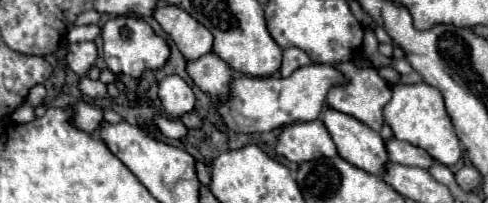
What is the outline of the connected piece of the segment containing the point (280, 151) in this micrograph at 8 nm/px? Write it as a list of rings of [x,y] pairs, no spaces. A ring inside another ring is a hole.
[[[317,119],[287,125],[275,143],[275,153],[291,163],[305,163],[311,159],[335,157],[337,147],[325,125]]]

